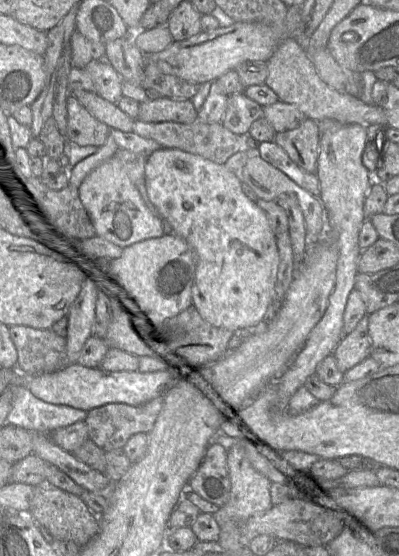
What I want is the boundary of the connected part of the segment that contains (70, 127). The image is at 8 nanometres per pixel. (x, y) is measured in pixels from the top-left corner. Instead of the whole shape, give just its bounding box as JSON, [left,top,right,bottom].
[66,95,110,147]

